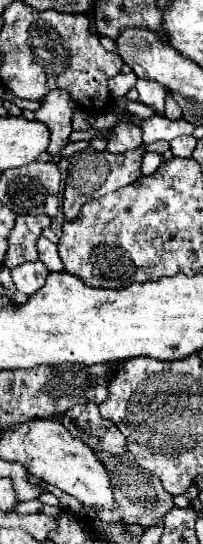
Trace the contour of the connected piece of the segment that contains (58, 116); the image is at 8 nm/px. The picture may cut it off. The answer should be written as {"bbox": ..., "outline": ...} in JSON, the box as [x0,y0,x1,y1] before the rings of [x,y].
{"bbox":[35,90,79,164],"outline":[[[53,90],[51,94],[47,94],[41,100],[41,108],[35,112],[35,118],[39,122],[43,122],[51,132],[51,144],[49,144],[47,152],[53,156],[55,164],[59,164],[59,160],[61,160],[59,152],[69,142],[69,134],[73,132],[71,114],[77,108],[79,106],[71,100],[69,94],[65,94],[63,90]]]}

